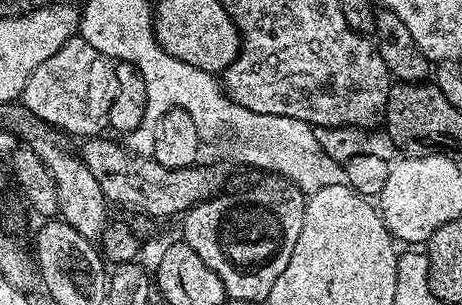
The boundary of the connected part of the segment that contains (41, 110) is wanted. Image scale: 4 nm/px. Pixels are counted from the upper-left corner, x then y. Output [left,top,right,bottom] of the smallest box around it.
[21,38,117,138]

